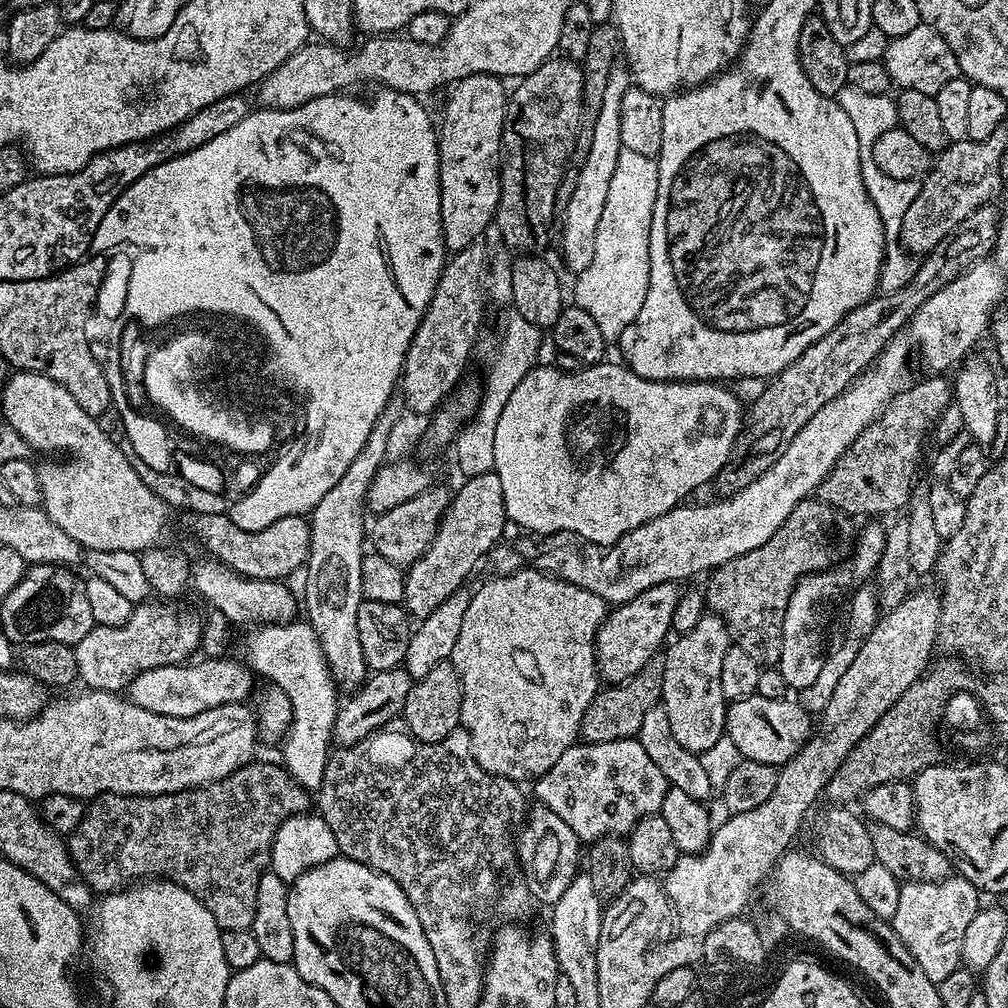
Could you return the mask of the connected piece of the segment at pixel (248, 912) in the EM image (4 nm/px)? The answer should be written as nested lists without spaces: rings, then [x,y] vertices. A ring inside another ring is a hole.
[[[249,762],[243,764],[241,768],[234,770],[234,774],[230,774],[226,778],[215,780],[209,784],[203,784],[200,788],[187,788],[181,792],[167,792],[166,794],[158,794],[157,796],[123,796],[122,794],[110,794],[107,792],[95,797],[85,807],[82,822],[78,822],[78,826],[70,833],[66,840],[68,853],[72,856],[72,861],[78,870],[78,874],[86,881],[93,893],[96,894],[118,892],[122,888],[127,888],[137,882],[143,881],[145,878],[173,880],[175,884],[180,884],[186,890],[190,890],[190,894],[194,894],[194,898],[198,898],[202,902],[202,906],[206,906],[206,910],[210,910],[210,914],[214,914],[214,918],[221,930],[226,928],[230,930],[251,929],[254,922],[254,906],[258,902],[258,882],[262,882],[262,874],[269,871],[272,862],[274,834],[278,834],[278,826],[282,826],[282,822],[287,816],[299,816],[307,813],[310,808],[309,789],[304,788],[294,777],[289,775],[287,768],[281,766],[279,763],[276,763],[277,765],[256,763]]]

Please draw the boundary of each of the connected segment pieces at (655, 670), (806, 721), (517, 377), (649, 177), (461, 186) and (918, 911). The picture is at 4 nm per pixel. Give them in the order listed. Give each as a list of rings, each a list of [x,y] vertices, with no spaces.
[[[658,654],[650,658],[650,662],[646,662],[646,666],[642,666],[642,670],[638,670],[638,674],[634,674],[631,680],[601,687],[590,706],[586,706],[586,714],[582,714],[580,740],[585,744],[601,744],[639,737],[642,718],[646,718],[647,712],[661,703],[663,673],[664,658]]]
[[[754,695],[750,698],[733,700],[728,704],[724,731],[730,738],[730,742],[734,742],[734,746],[740,752],[743,759],[779,766],[790,758],[794,758],[794,754],[798,754],[802,750],[802,746],[813,735],[814,720],[809,712],[798,704],[795,699],[775,700],[774,698],[762,698],[761,696]]]
[[[515,310],[509,311],[498,342],[492,354],[486,360],[486,378],[482,383],[480,404],[476,414],[465,423],[459,434],[452,440],[450,453],[456,459],[456,468],[461,477],[467,478],[474,474],[486,474],[494,469],[494,430],[502,418],[502,406],[514,394],[515,387],[522,378],[537,365],[538,354],[542,346],[542,330],[533,323],[526,322]]]
[[[621,151],[606,207],[598,221],[598,238],[594,238],[594,262],[575,277],[575,307],[594,317],[604,339],[619,341],[622,330],[638,318],[650,282],[650,222],[654,214],[654,198],[658,198],[658,166],[653,157]]]
[[[470,74],[470,78],[462,78],[447,89],[448,101],[444,104],[444,121],[438,124],[438,143],[440,145],[440,213],[442,214],[442,238],[444,247],[449,253],[455,254],[466,250],[466,246],[477,243],[480,236],[496,219],[496,207],[500,201],[500,165],[502,163],[502,145],[504,143],[504,116],[508,113],[509,93],[504,92],[505,81],[490,74]]]
[[[953,874],[946,877],[945,880],[938,882],[914,882],[913,880],[901,883],[900,893],[898,894],[898,911],[890,921],[892,929],[906,942],[906,950],[914,954],[914,962],[922,966],[926,973],[926,978],[938,986],[942,978],[947,978],[949,974],[954,974],[956,968],[961,967],[962,961],[962,938],[966,938],[966,926],[970,926],[970,921],[974,919],[974,914],[980,911],[982,907],[981,889],[959,874]]]

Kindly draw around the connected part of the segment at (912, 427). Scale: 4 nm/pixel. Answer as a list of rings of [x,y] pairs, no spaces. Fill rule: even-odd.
[[[932,374],[929,377],[929,380],[924,380],[921,384],[909,383],[903,392],[894,397],[892,403],[884,409],[884,413],[870,426],[866,426],[862,434],[858,434],[858,438],[854,438],[846,454],[838,458],[830,475],[821,482],[818,489],[819,499],[853,518],[880,518],[876,516],[883,512],[907,509],[908,499],[912,497],[912,489],[917,483],[916,471],[920,468],[920,455],[924,452],[924,439],[932,428],[932,420],[938,419],[953,403],[953,385],[949,381],[947,384],[943,375]]]

